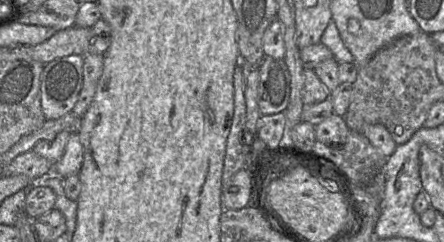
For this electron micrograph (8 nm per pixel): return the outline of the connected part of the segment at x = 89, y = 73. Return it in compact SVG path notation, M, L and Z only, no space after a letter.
M83 55L83 85L78 100L72 109L72 112L80 118L86 113L94 98L98 81L103 72L103 66L103 55Z

